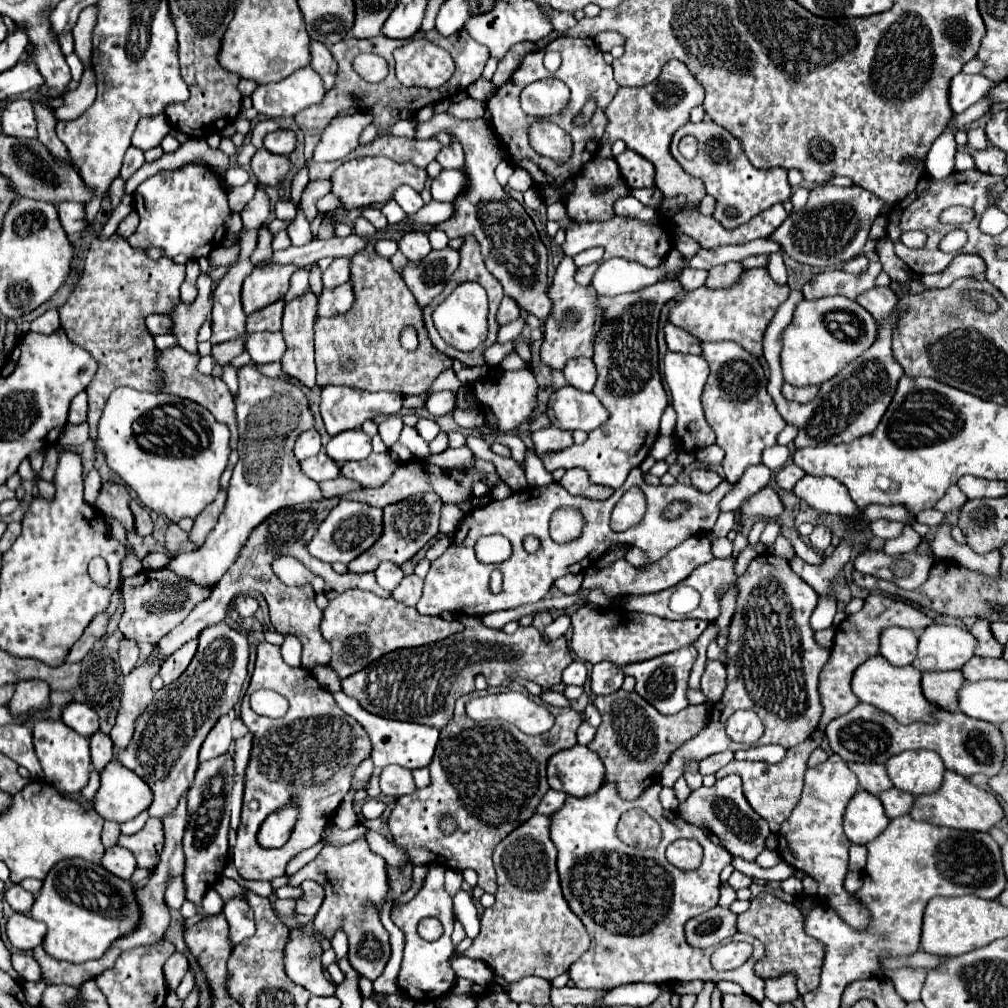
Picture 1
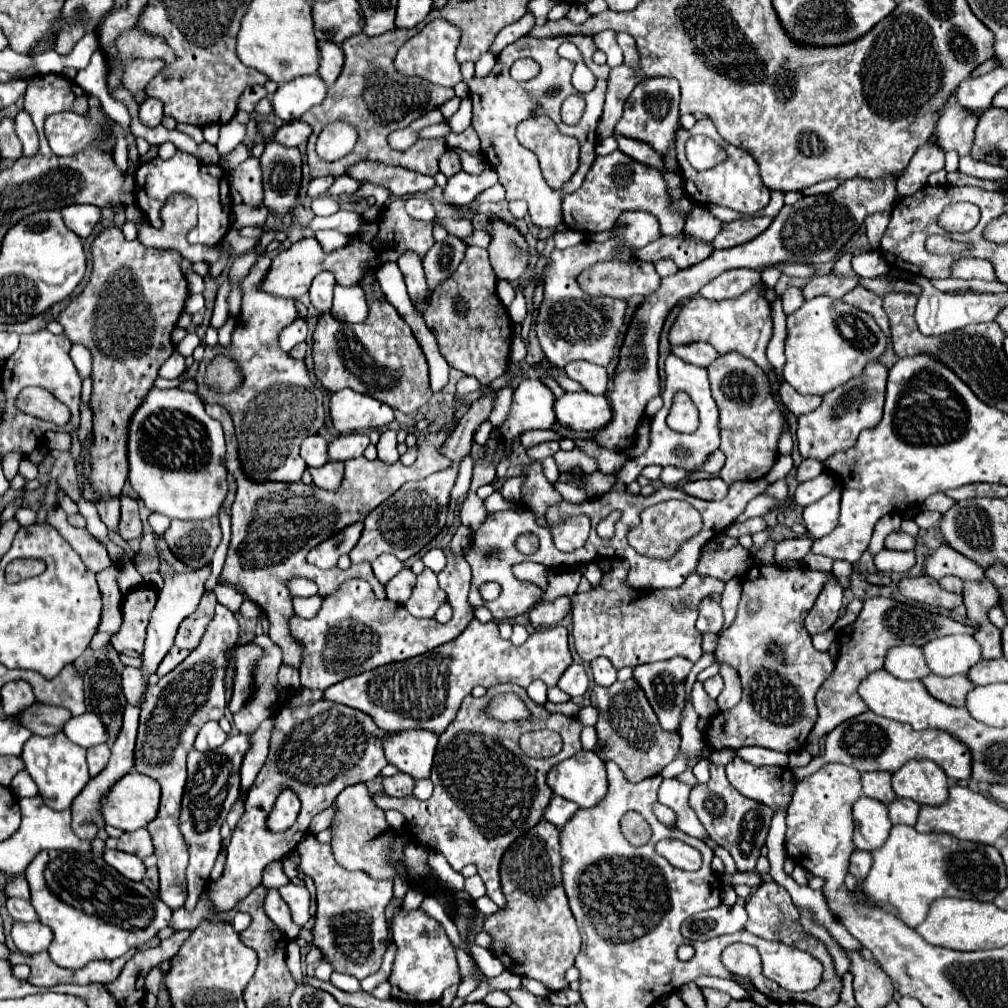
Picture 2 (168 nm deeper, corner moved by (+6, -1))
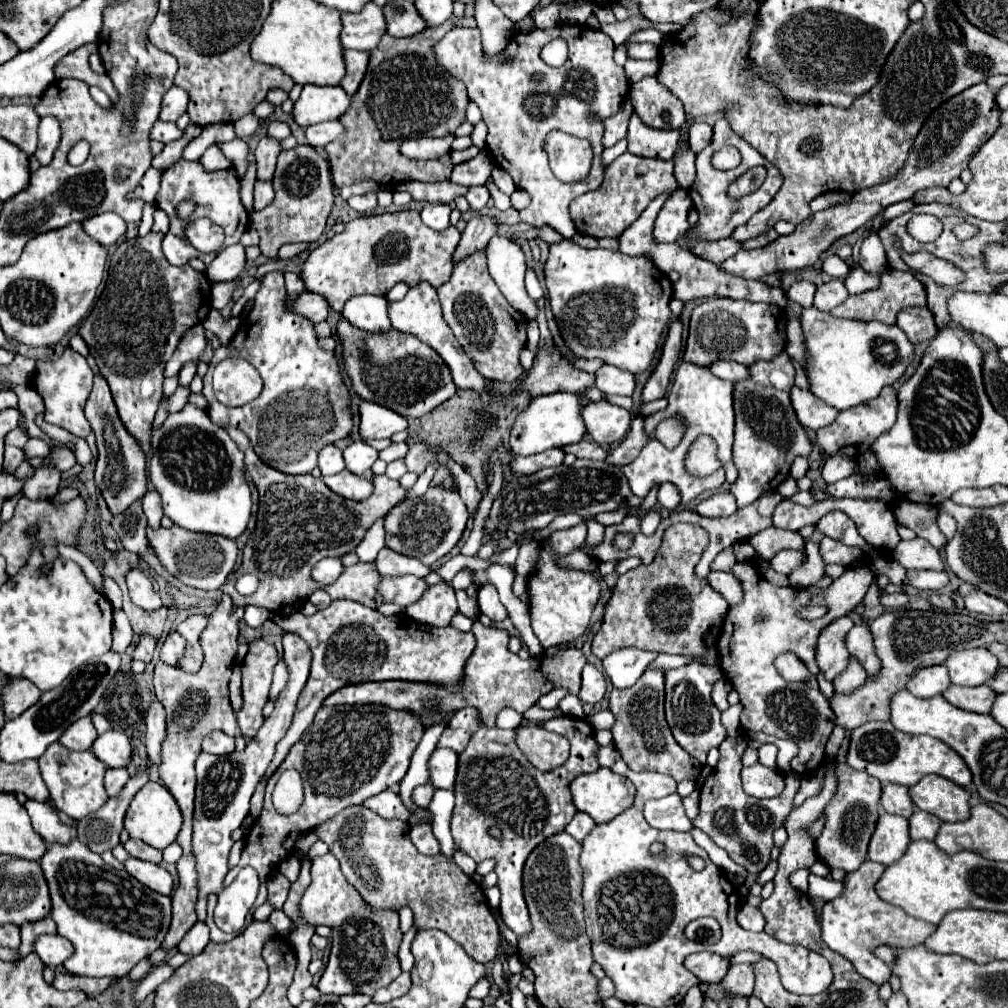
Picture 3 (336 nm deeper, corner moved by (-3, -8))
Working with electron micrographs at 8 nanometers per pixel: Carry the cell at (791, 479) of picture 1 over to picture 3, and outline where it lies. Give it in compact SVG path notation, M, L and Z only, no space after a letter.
M833 456L833 458L827 458L827 462L821 470L821 476L827 484L833 484L837 480L843 480L843 478L851 476L855 466L857 466L855 460L845 460L843 456Z

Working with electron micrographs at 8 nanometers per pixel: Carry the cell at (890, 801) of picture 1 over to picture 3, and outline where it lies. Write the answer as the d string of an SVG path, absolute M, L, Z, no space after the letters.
M915 810L909 818L909 832L911 840L933 840L937 830L941 826L941 820L933 814L927 814L923 810Z

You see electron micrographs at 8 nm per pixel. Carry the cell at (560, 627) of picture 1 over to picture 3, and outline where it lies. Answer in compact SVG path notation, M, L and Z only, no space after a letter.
M581 522L569 530L555 530L549 538L549 546L541 546L541 560L533 568L527 588L531 596L529 612L531 612L531 628L539 638L541 646L547 650L551 646L565 646L577 640L589 626L591 610L599 598L599 580L593 574L583 572L567 572L561 570L553 554L571 554L587 536L587 526Z

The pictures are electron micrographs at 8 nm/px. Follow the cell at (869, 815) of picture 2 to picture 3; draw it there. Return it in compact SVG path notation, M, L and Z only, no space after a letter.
M881 814L875 832L869 842L869 860L879 864L893 864L899 860L909 846L909 822L903 816Z

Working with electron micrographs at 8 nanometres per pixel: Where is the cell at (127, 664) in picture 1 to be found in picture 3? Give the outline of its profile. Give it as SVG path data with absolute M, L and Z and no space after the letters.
M151 700L145 714L145 746L153 762L159 762L159 750L165 736L165 710L159 700Z

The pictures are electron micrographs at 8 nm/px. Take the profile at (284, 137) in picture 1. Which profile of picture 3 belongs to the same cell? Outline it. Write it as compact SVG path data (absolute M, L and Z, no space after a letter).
M329 120L329 122L321 122L321 124L313 124L313 126L305 128L305 138L307 138L309 146L323 148L331 140L335 140L341 132L343 132L341 122L339 120Z

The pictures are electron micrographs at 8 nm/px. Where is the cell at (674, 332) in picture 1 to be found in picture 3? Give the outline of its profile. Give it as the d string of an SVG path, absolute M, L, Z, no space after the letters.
M717 360L713 364L709 364L709 370L719 376L721 380L729 380L729 382L737 382L749 376L747 366L737 364L737 362L727 362L727 360Z

